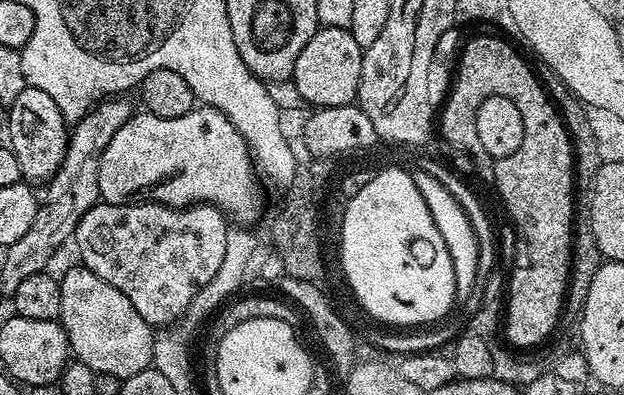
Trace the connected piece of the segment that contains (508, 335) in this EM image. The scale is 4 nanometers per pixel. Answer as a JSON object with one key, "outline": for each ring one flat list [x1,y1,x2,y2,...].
{"outline":[[504,39,500,40,500,91,494,91,494,97,510,99,510,103,514,103,514,107,518,107,518,112,522,115,522,143,518,151,514,151,514,155,495,158,490,174,491,180,496,180,496,189,500,192,500,201,504,204,505,211,512,216,512,221,528,248,528,265,518,266,513,271,512,278,507,278,506,312,502,317,502,333,507,344,517,345,512,347,520,350,542,344,555,331,556,324,561,324,562,321,572,267,574,154,568,128,556,108,556,102,540,84,537,70,531,69]]}

